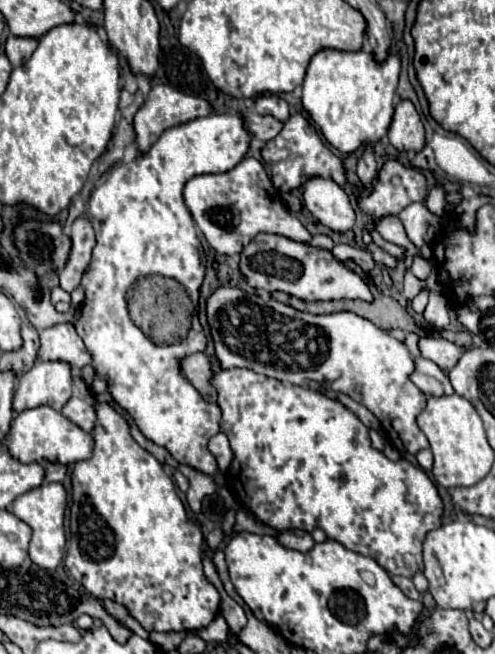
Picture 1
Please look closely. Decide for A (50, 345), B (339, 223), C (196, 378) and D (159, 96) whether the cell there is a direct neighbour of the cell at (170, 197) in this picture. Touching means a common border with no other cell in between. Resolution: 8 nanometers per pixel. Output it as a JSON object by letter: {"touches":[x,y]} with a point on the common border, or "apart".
{"A":{"touches":[83,343]},"B":"apart","C":{"touches":[189,381]},"D":{"touches":[176,126]}}

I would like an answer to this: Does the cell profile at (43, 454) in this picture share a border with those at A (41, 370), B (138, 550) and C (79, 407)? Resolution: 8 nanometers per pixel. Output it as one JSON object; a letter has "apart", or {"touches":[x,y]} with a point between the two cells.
{"A":{"touches":[39,405]},"B":{"touches":[91,452]},"C":{"touches":[74,423]}}

